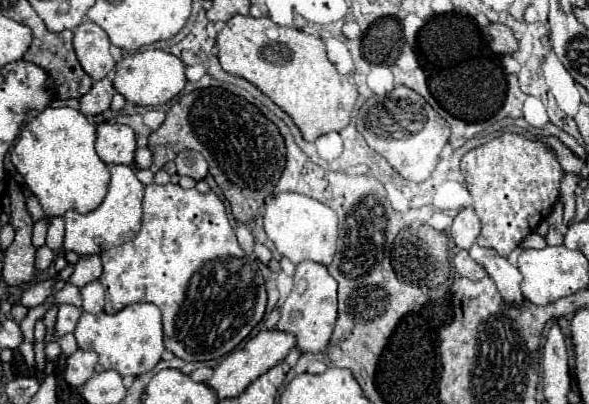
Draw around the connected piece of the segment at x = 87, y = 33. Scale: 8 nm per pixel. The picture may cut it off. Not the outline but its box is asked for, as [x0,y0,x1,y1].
[73,19,115,81]

